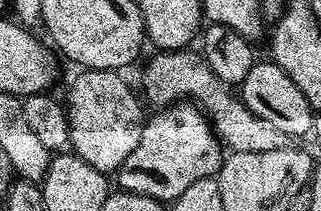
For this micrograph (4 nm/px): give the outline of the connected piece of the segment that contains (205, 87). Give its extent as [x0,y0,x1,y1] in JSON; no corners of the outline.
[143,48,293,153]

